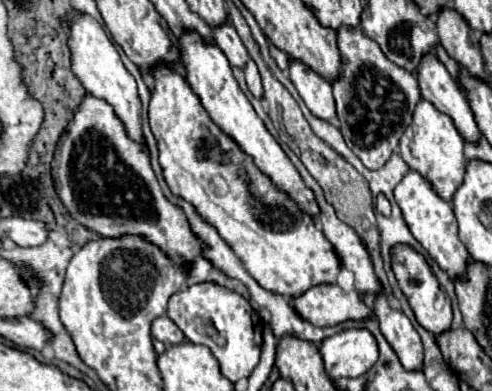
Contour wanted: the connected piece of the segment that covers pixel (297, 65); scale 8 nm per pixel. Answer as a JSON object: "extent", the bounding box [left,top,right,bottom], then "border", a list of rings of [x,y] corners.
{"extent":[290,62,336,122],"border":[[[290,62],[290,80],[296,86],[298,94],[302,96],[308,110],[326,122],[336,118],[336,102],[332,96],[332,86],[318,76],[314,70],[304,66],[302,62]]]}

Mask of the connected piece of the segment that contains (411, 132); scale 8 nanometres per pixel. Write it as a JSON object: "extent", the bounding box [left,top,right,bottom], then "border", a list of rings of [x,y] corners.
{"extent":[400,100,466,202],"border":[[[422,100],[414,110],[414,120],[406,128],[400,140],[400,156],[410,170],[424,176],[436,190],[436,194],[450,202],[456,188],[464,182],[466,160],[464,160],[464,138],[454,128],[452,120],[446,114],[440,114],[430,102]]]}

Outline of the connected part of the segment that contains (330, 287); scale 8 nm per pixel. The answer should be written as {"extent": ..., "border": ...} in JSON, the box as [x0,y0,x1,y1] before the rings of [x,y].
{"extent":[290,284,372,328],"border":[[[320,284],[320,286],[314,286],[304,296],[290,300],[290,304],[294,306],[294,310],[304,320],[312,322],[318,328],[322,328],[322,326],[336,326],[336,324],[346,322],[346,320],[360,322],[360,320],[364,320],[364,316],[372,316],[372,308],[364,304],[364,300],[360,298],[360,294],[356,290],[346,292],[340,286],[336,286],[336,284]]]}

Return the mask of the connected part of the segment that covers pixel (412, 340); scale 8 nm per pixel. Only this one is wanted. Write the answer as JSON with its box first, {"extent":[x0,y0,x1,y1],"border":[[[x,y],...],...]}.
{"extent":[374,294,424,372],"border":[[[380,294],[374,304],[374,314],[380,322],[380,330],[392,350],[396,352],[400,364],[414,372],[414,370],[424,370],[424,348],[418,332],[410,324],[410,320],[398,312],[392,310],[386,302],[386,296]]]}

